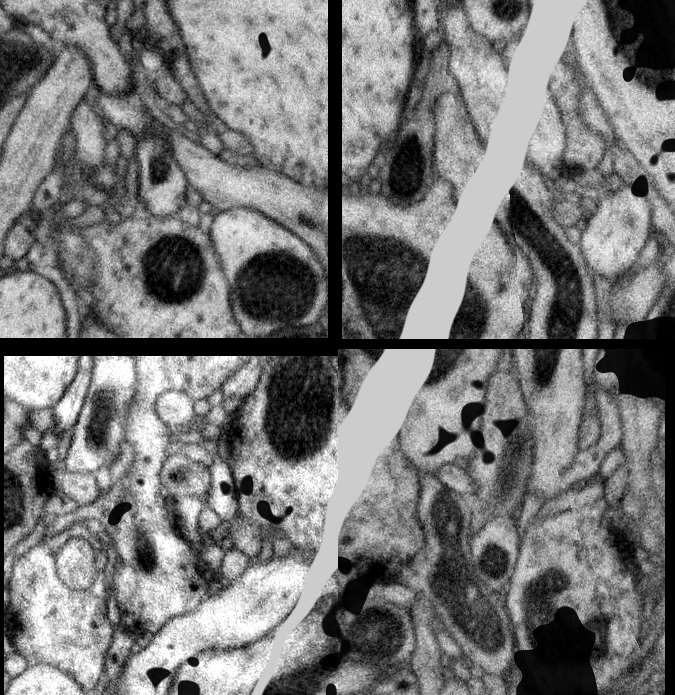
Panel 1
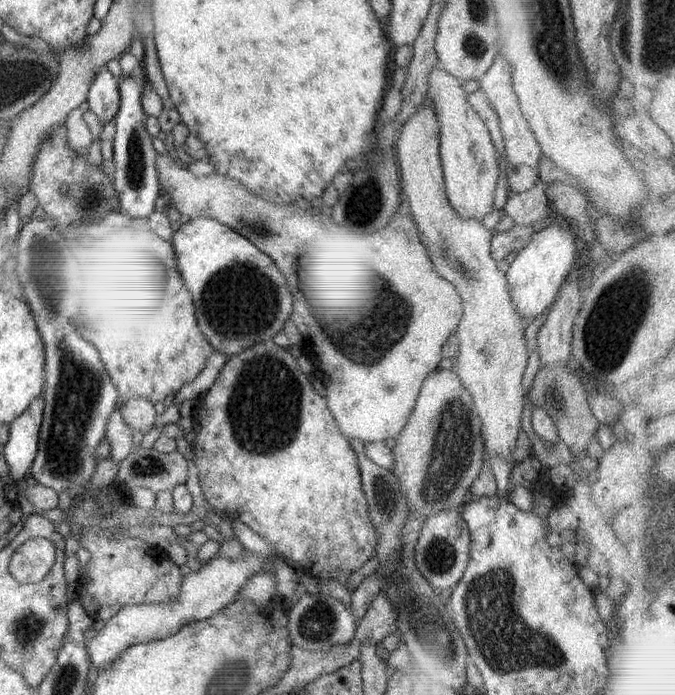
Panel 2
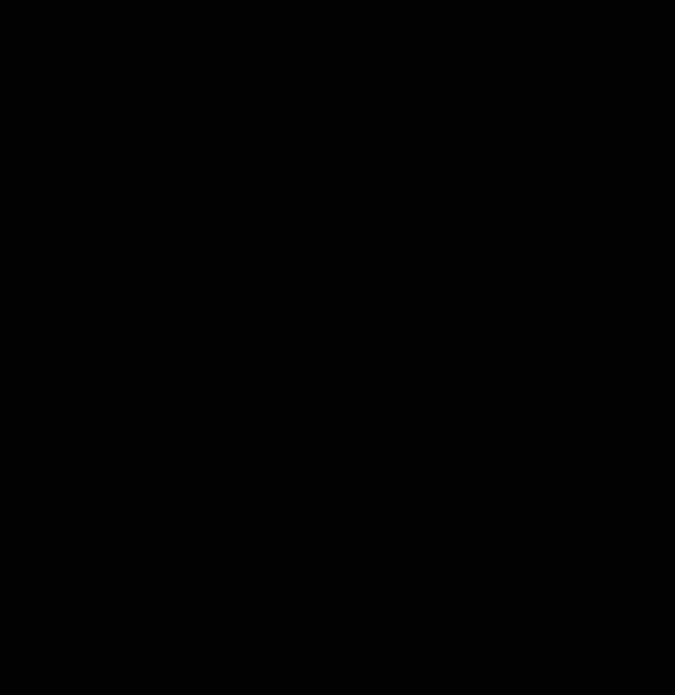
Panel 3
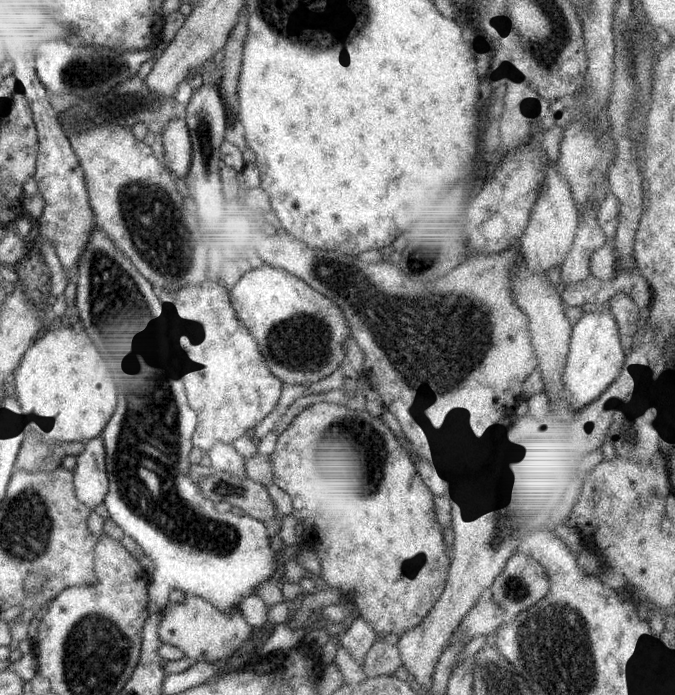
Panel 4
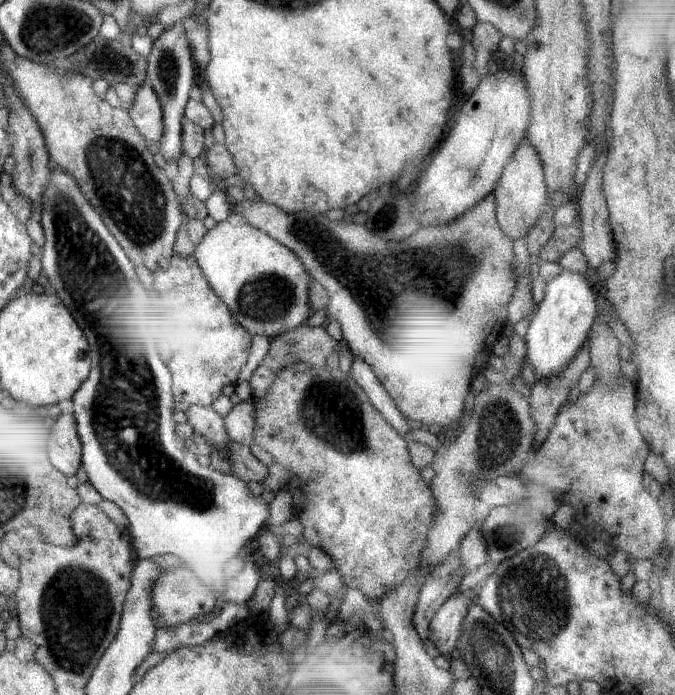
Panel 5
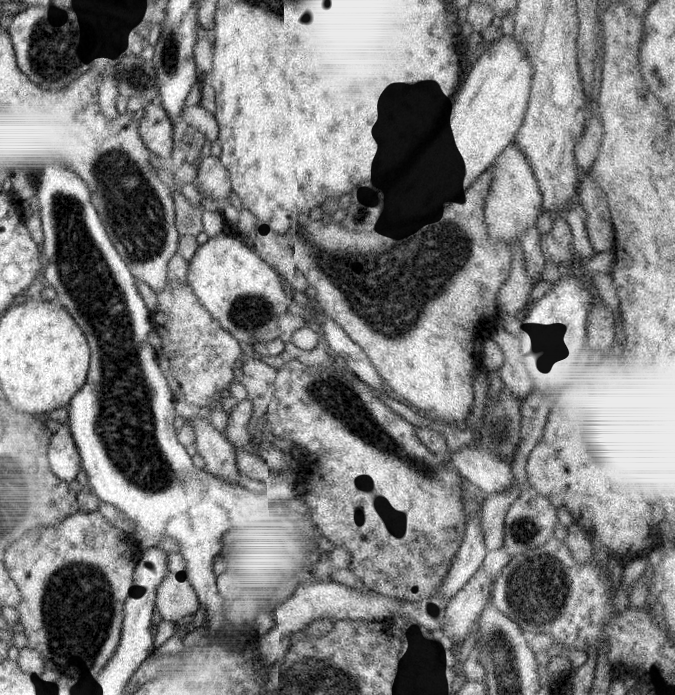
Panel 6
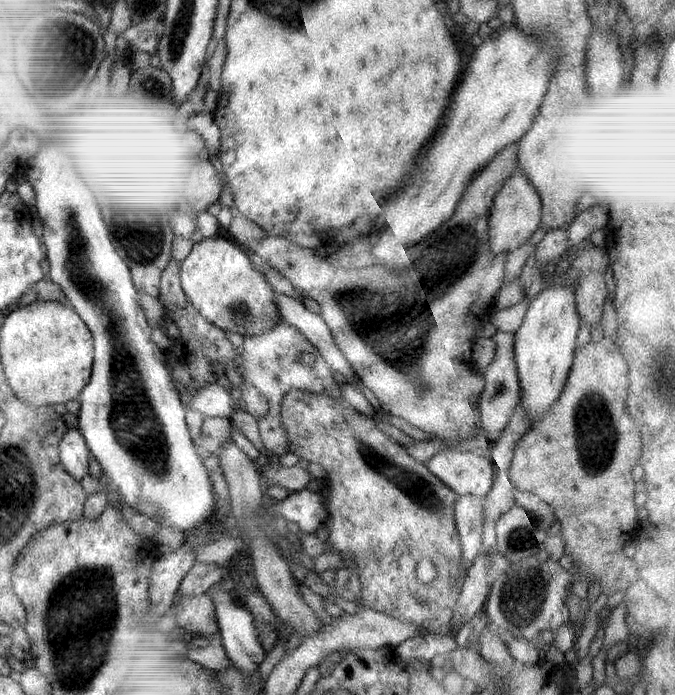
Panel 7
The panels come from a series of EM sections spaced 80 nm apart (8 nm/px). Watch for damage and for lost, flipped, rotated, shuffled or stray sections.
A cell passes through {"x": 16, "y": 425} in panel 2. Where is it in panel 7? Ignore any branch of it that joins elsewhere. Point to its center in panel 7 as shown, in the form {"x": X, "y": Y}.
{"x": 73, "y": 453}

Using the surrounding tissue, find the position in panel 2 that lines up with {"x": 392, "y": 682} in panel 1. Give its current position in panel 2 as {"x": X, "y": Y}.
{"x": 341, "y": 677}

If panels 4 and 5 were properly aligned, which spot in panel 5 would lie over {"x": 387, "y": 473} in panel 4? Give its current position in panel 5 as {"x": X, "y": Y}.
{"x": 363, "y": 426}

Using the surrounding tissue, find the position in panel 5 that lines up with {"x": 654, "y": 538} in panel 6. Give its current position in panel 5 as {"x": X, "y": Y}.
{"x": 655, "y": 545}

